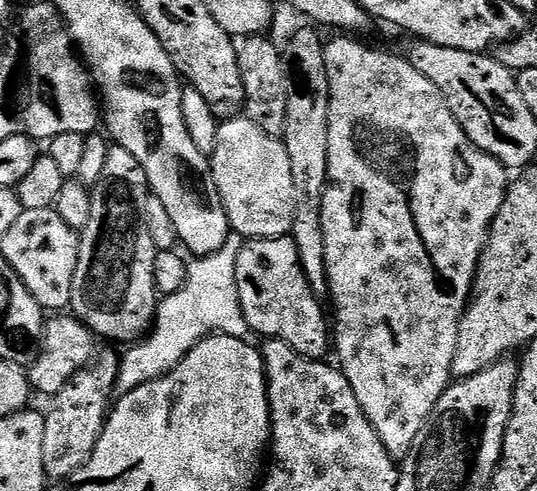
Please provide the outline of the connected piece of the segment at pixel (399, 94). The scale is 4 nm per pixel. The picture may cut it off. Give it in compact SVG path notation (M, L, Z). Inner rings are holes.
M336 35L332 42L323 46L326 59L326 75L330 79L330 119L328 134L330 135L330 151L328 152L328 182L324 188L322 199L322 239L326 243L326 275L328 276L328 297L332 301L332 309L336 312L334 321L334 337L336 333L337 364L347 377L355 398L363 408L363 413L370 419L371 425L378 432L391 457L404 459L412 452L413 443L424 429L429 415L436 409L437 401L448 389L452 378L450 373L454 359L457 360L460 347L460 321L472 296L472 287L476 279L476 269L480 265L480 257L488 242L488 234L492 224L502 207L510 184L509 170L498 159L494 159L486 151L482 151L462 131L458 119L450 111L446 99L438 91L438 87L422 71L418 71L409 63L407 56L395 57L392 53L383 53L380 49L371 49L363 45L360 39L348 35ZM376 229L384 233L404 233L400 241L404 245L372 245L372 236Z

